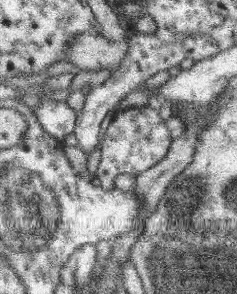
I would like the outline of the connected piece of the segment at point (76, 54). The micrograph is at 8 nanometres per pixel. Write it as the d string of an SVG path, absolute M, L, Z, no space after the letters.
M95 32L79 34L67 50L67 61L81 67L82 70L103 70L113 68L117 71L121 68L123 60L129 52L129 39L113 42L107 37Z

